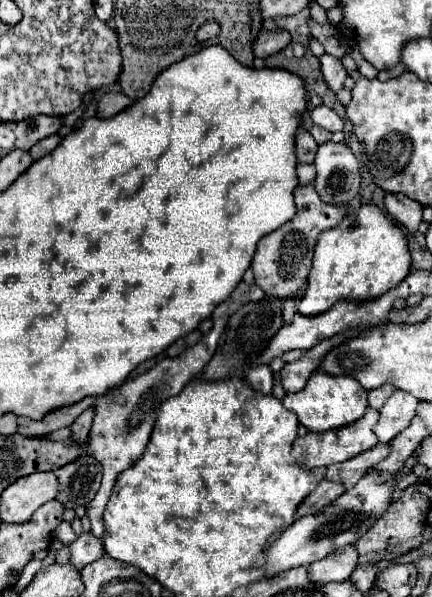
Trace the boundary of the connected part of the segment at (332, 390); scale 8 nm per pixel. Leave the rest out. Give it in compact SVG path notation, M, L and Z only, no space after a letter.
M315 371L305 389L285 395L283 405L285 409L295 411L299 417L299 423L303 423L309 431L325 433L331 429L345 427L357 421L359 417L363 417L367 409L367 391L353 377L345 377L345 375L335 377L323 371Z

